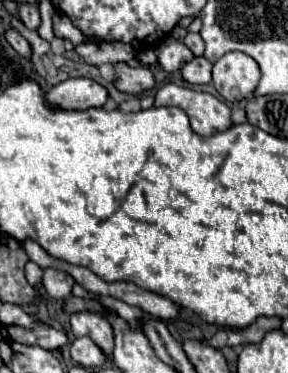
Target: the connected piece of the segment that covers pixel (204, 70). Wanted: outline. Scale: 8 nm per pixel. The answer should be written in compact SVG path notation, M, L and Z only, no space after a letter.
M194 58L182 68L182 76L190 84L210 84L212 82L212 62L206 58Z

